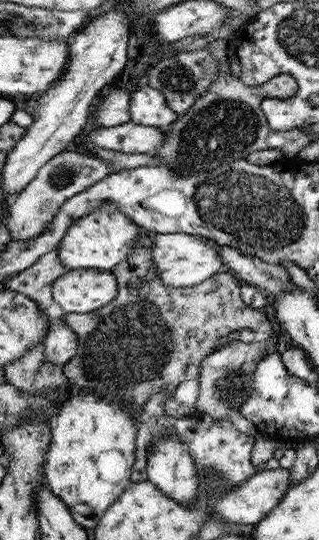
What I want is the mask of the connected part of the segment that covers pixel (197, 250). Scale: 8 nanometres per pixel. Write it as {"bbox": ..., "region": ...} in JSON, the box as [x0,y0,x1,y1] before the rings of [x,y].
{"bbox":[152,233,225,288],"region":[[[180,233],[154,234],[152,251],[156,256],[159,279],[173,288],[198,286],[225,270],[219,251],[203,236]]]}

